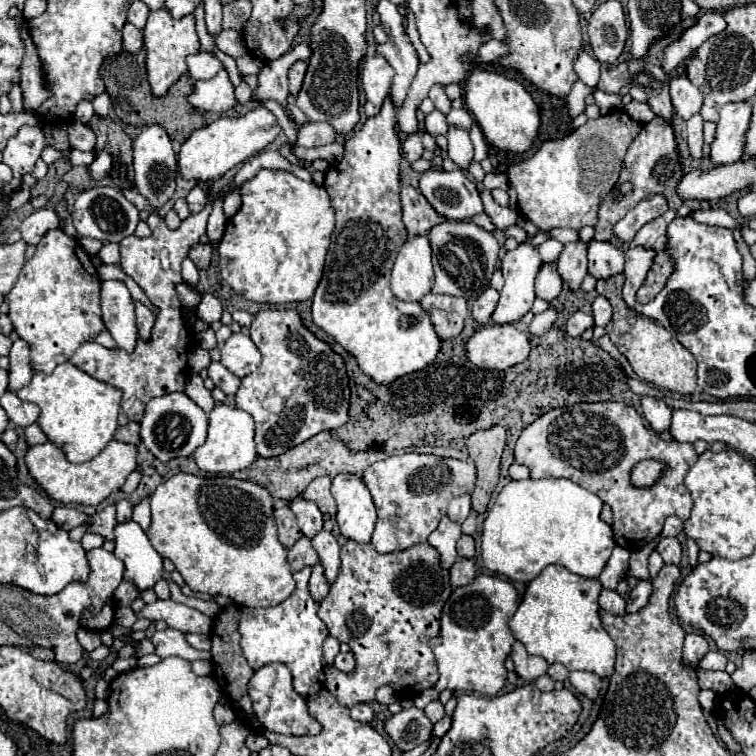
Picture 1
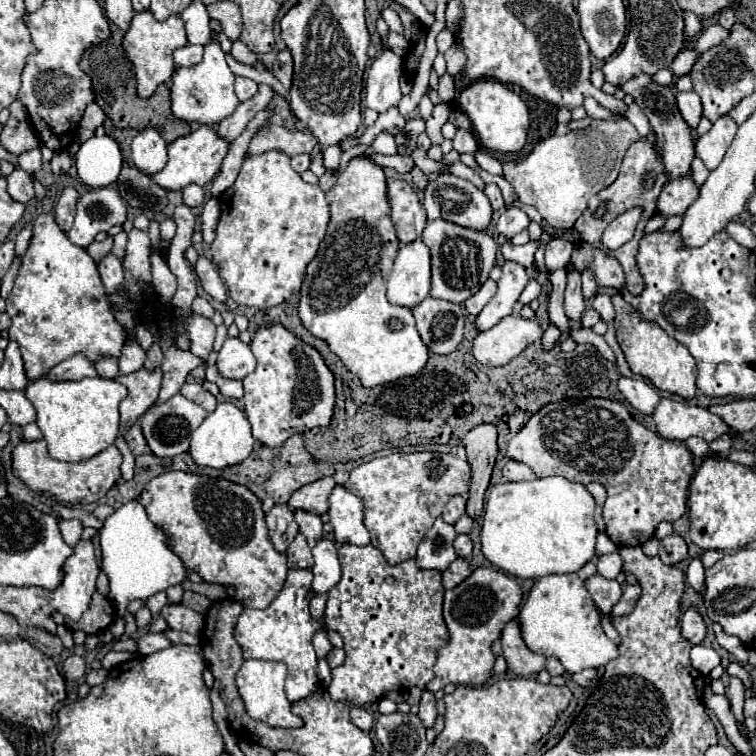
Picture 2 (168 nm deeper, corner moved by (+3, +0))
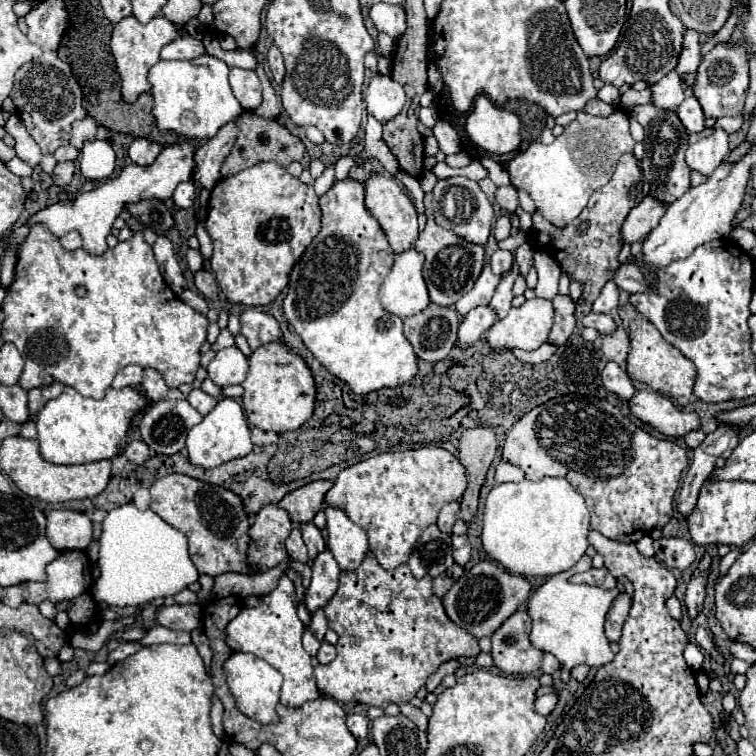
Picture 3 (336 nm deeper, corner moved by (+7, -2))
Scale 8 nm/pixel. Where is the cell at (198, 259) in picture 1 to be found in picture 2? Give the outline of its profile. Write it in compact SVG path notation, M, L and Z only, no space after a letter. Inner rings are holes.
M199 256L197 264L195 264L195 272L201 280L201 286L203 290L213 298L213 300L219 300L219 302L225 302L227 300L227 290L225 290L225 284L221 280L221 276L217 274L215 266L211 260L207 260L205 256Z

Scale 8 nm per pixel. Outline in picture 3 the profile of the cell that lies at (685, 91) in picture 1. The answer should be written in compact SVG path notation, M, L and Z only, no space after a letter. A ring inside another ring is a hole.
M687 96L687 98L681 102L677 114L679 114L683 126L685 126L689 132L703 132L703 128L705 128L705 114L703 114L701 104L697 102L695 96Z

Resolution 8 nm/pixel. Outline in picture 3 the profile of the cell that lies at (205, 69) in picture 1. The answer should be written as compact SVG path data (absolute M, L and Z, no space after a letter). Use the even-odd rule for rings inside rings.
M189 34L175 38L171 44L167 44L161 50L163 60L193 60L201 54L205 54L205 48L203 48L201 40L195 40Z

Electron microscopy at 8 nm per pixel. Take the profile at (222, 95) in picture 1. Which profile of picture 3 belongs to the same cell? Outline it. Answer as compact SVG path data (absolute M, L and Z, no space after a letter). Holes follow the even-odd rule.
M199 56L195 60L189 60L187 64L181 64L179 60L175 62L167 62L167 60L159 60L151 70L149 70L149 84L151 84L151 94L153 94L153 116L157 120L157 126L161 130L173 130L189 140L207 140L213 138L217 134L217 130L227 124L229 120L237 118L243 108L237 102L237 98L231 92L229 80L229 66L223 64L221 60L213 58L213 56Z

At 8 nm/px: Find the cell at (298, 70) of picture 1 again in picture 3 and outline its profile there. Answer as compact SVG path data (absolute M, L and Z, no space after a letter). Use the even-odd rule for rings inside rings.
M271 46L267 52L267 62L269 62L269 70L273 74L273 80L277 84L283 84L283 74L285 74L285 66L283 66L283 56L279 52L277 46Z

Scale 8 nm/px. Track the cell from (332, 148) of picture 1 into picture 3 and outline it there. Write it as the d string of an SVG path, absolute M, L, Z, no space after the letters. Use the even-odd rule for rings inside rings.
M259 162L215 184L205 218L213 240L211 272L223 294L243 306L267 306L289 284L289 274L321 230L319 196L313 186L291 176L285 166Z

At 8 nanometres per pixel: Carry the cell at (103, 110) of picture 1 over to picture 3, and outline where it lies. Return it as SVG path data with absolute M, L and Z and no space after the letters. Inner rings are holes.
M91 116L75 120L73 132L71 132L71 144L79 150L79 148L83 148L83 142L93 140L95 134L97 134L97 122Z

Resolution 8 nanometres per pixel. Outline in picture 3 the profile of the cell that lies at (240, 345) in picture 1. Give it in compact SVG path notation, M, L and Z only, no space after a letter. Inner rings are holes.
M237 346L231 348L223 348L215 354L215 358L209 362L207 372L209 378L217 384L217 386L231 386L231 384L241 384L247 376L249 364L247 358L241 354L241 350Z

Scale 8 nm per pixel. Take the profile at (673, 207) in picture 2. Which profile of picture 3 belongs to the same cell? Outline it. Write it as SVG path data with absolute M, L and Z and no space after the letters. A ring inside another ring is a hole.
M653 196L643 198L643 202L629 212L629 216L623 224L623 242L633 244L633 242L641 240L643 236L647 236L659 224L659 220L663 218L665 212L667 212L665 202L661 202Z

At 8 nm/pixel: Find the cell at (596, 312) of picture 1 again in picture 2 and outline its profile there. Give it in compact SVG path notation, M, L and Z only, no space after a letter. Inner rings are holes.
M597 294L595 300L593 300L593 308L601 314L601 318L605 322L609 322L609 320L615 318L615 308L611 304L611 296L609 294Z

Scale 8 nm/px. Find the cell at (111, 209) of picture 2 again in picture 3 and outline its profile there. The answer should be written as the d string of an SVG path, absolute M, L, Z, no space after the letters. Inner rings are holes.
M73 230L73 232L65 234L65 236L63 236L63 238L59 238L59 240L61 240L61 246L63 246L65 250L77 250L77 248L81 248L81 246L83 246L81 236L79 236L79 232L77 232L77 230Z

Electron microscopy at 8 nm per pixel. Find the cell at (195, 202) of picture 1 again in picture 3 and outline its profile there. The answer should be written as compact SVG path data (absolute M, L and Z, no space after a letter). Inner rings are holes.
M183 182L177 186L175 194L173 194L173 202L179 206L179 208L191 208L193 202L195 202L197 194L195 194L195 186L193 182Z

